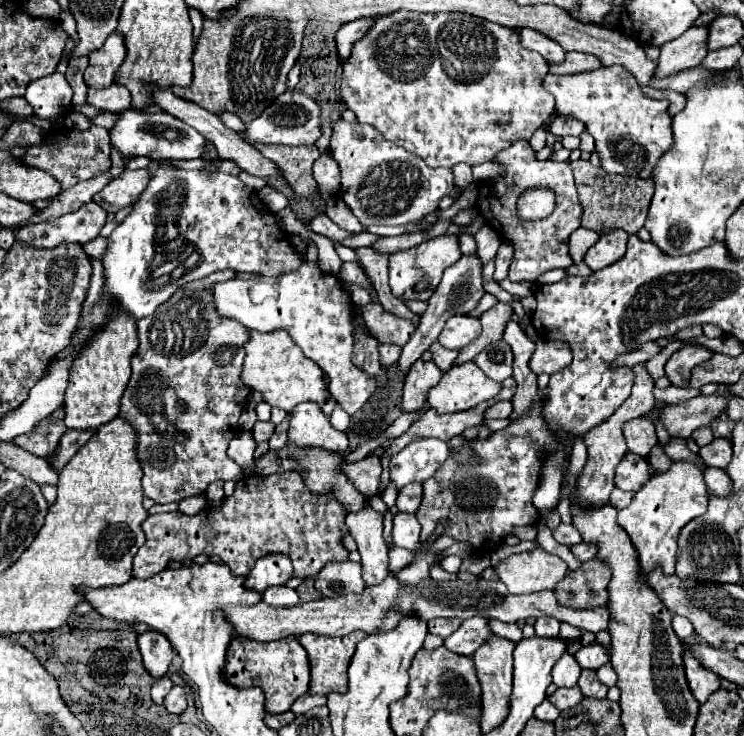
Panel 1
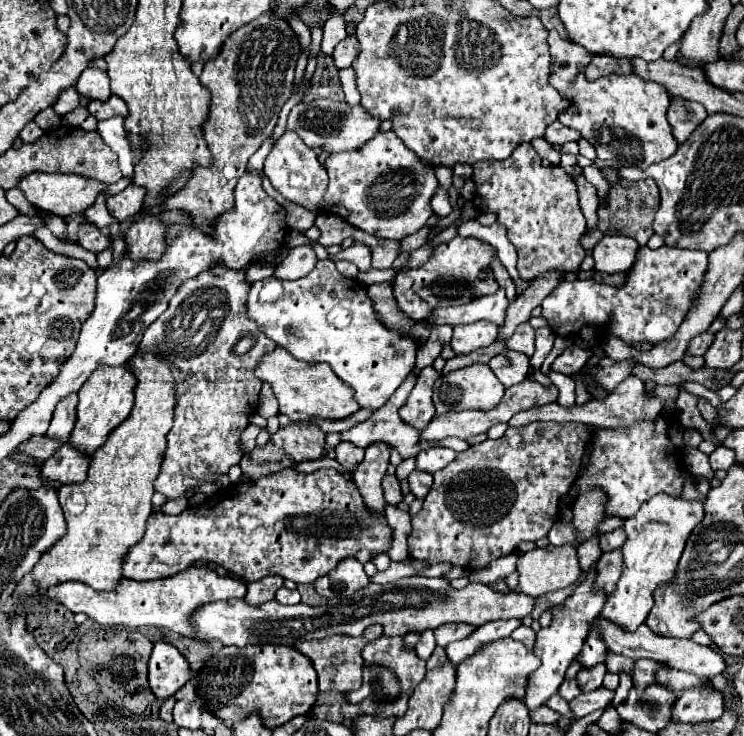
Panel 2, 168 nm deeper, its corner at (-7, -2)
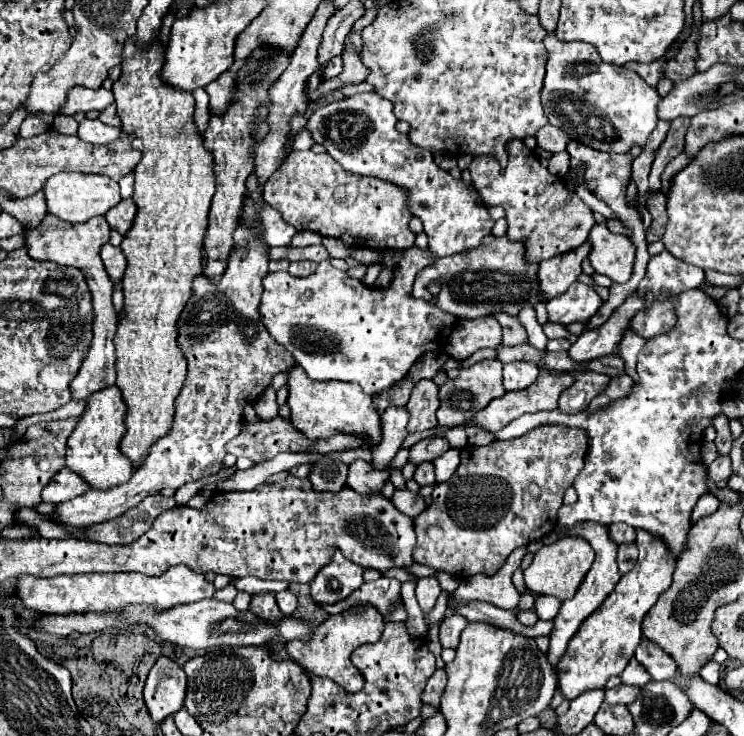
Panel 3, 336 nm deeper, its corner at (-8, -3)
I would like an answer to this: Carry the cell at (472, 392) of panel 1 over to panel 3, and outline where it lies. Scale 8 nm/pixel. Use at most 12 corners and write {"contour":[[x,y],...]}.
{"contour":[[499,360],[439,388],[437,428],[465,424],[507,390]]}

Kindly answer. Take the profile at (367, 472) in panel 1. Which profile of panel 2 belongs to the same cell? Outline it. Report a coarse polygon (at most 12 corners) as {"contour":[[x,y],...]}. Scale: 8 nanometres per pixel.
{"contour":[[384,477],[386,503],[398,505],[404,501],[398,479]]}

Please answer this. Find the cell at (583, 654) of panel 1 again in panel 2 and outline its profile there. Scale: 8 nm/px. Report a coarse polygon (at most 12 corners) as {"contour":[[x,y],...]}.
{"contour":[[604,663],[580,669],[576,677],[580,691],[600,689],[606,671]]}

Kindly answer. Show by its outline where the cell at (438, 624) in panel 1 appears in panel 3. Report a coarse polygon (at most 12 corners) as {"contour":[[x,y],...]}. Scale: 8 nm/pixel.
{"contour":[[455,614],[441,622],[439,640],[443,648],[457,648],[469,620]]}

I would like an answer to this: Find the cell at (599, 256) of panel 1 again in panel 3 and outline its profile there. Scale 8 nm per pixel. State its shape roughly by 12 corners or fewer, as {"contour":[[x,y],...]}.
{"contour":[[605,222],[591,228],[595,272],[627,282],[635,248]]}

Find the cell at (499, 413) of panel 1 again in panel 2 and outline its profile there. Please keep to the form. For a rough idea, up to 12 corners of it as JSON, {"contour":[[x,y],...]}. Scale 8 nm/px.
{"contour":[[638,377],[624,379],[604,399],[534,407],[508,425],[574,421],[588,427],[626,427],[662,413]]}

